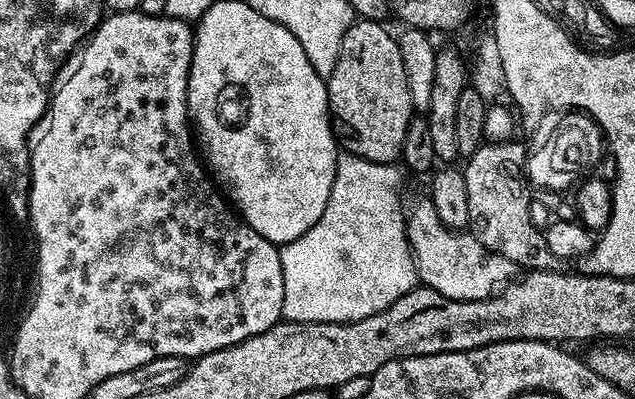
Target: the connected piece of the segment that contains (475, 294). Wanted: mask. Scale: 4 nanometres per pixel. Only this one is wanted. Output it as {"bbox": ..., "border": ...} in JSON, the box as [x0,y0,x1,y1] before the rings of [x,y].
{"bbox":[405,195,516,301],"border":[[[422,195],[411,209],[409,206],[405,210],[405,215],[406,234],[418,280],[425,288],[440,291],[440,295],[448,299],[479,301],[495,296],[496,287],[509,285],[515,280],[516,266],[512,259],[504,259],[504,255],[488,251],[469,231],[448,228],[440,215],[436,215],[436,207],[429,196]]]}

